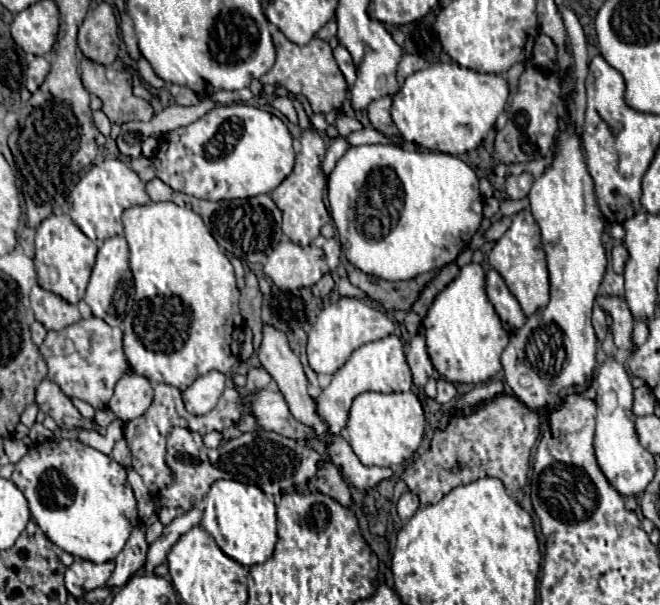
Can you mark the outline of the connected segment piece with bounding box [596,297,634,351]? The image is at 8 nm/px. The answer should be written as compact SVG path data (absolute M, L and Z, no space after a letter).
M598 297L596 299L604 311L612 315L612 335L618 349L630 351L632 349L632 331L634 331L634 317L626 305L626 301L618 297Z

